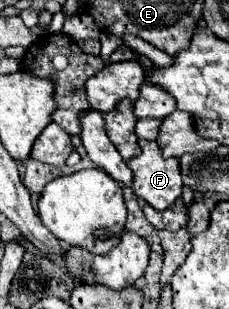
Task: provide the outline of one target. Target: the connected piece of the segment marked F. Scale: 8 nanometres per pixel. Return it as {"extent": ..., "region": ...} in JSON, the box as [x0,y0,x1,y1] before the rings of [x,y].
{"extent":[128,139,182,211],"region":[[[140,139],[142,153],[128,159],[128,167],[134,171],[134,193],[136,197],[148,201],[154,209],[164,211],[176,197],[182,195],[182,175],[180,161],[170,157],[164,159],[156,141]]]}

